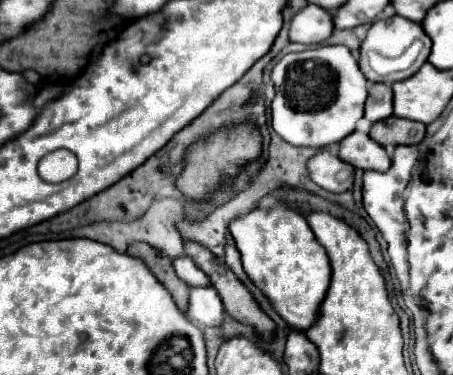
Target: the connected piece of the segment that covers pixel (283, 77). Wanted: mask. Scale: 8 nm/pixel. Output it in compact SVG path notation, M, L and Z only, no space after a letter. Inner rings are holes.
M320 46L302 52L292 52L280 58L270 74L276 94L272 100L272 128L292 146L326 148L338 144L356 130L356 122L364 116L364 102L368 92L368 80L358 68L358 62L346 46Z

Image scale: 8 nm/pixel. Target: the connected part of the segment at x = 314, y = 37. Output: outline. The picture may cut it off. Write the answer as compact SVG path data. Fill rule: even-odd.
M304 6L292 16L290 22L290 42L300 44L320 44L330 38L334 32L332 14L328 10L320 10L320 6Z

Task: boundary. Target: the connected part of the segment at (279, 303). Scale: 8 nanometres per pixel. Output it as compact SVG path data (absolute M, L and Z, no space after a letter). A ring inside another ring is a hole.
M276 202L272 208L254 208L228 226L250 280L270 298L276 312L296 330L306 330L318 318L320 304L330 286L330 262L326 250L314 238L306 218Z

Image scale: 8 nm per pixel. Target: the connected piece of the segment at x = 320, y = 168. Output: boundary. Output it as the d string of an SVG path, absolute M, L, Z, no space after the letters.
M320 150L308 160L310 178L328 192L346 192L354 182L354 166L342 162L334 152Z

